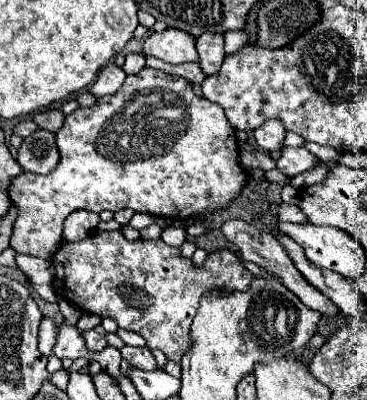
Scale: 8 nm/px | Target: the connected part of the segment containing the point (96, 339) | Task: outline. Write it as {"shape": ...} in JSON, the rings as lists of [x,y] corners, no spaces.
{"shape":[[[86,331],[84,333],[84,341],[86,341],[86,347],[88,347],[88,351],[102,351],[108,343],[106,343],[106,337],[104,335],[100,335],[98,331]]]}

